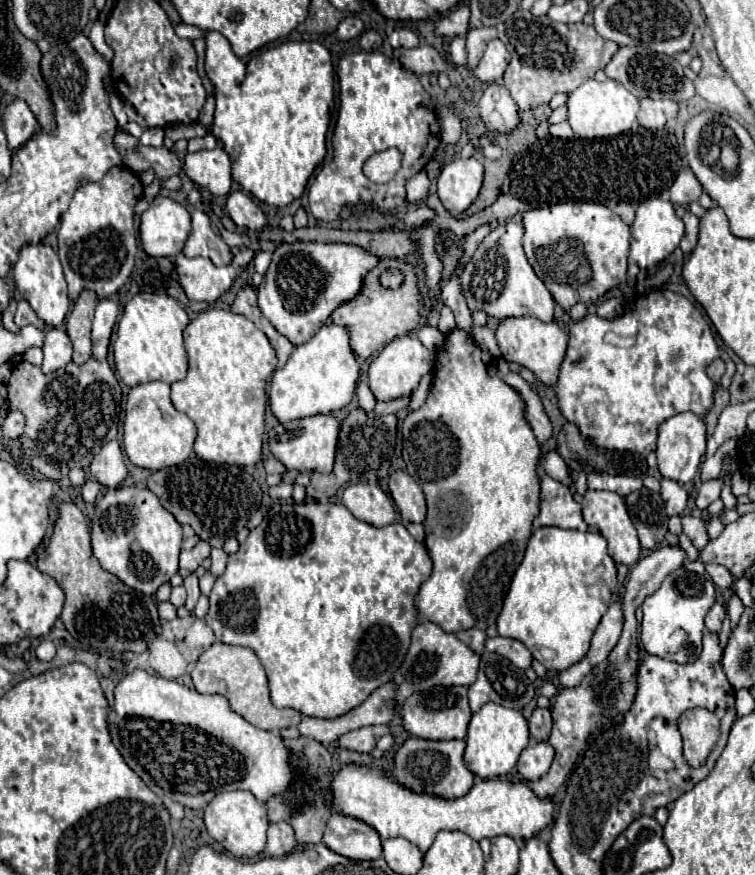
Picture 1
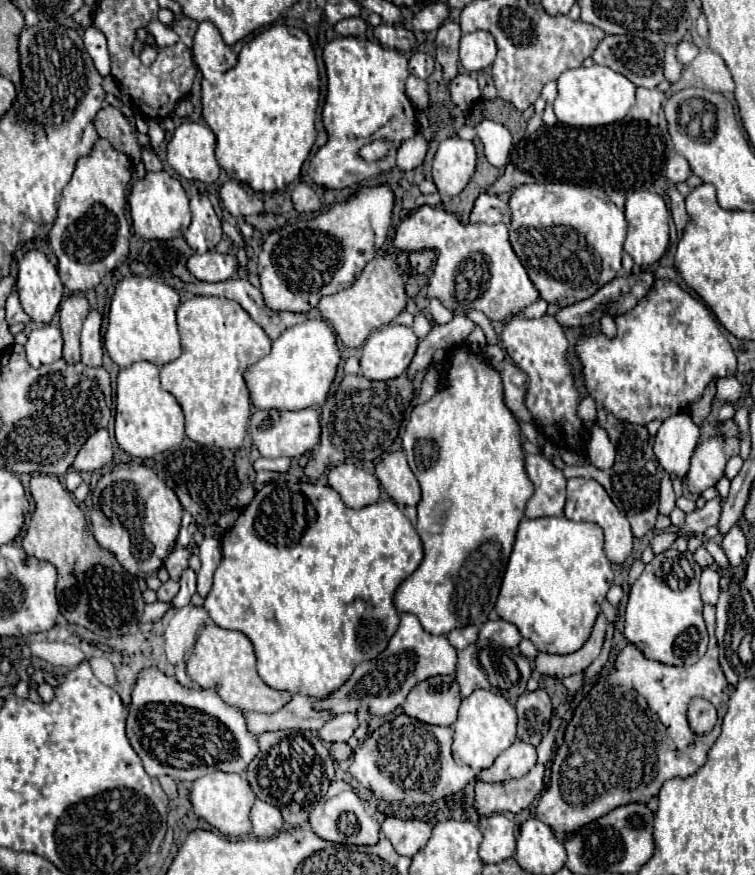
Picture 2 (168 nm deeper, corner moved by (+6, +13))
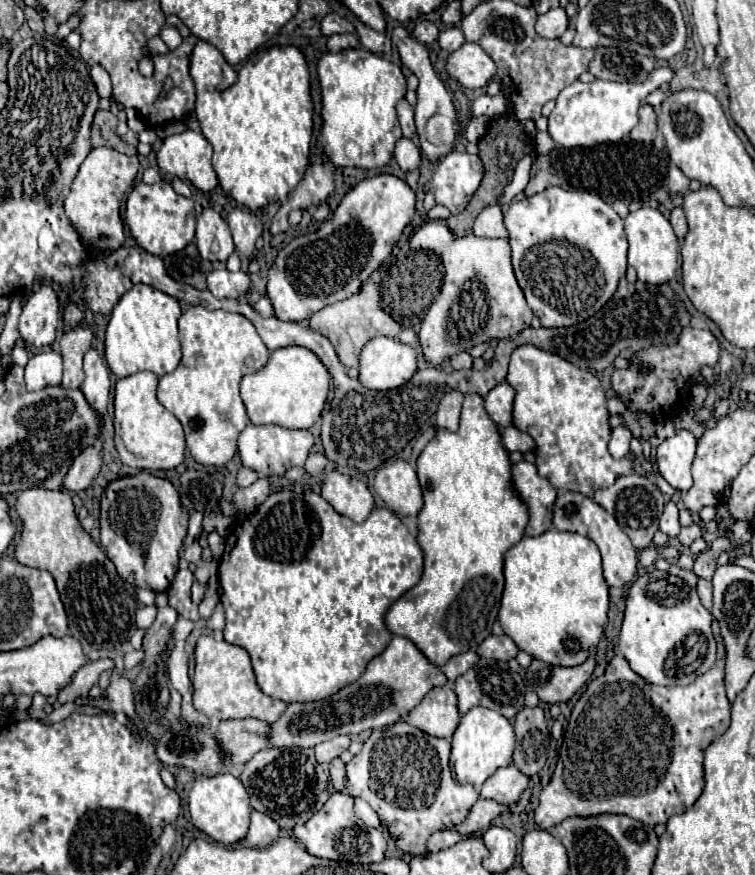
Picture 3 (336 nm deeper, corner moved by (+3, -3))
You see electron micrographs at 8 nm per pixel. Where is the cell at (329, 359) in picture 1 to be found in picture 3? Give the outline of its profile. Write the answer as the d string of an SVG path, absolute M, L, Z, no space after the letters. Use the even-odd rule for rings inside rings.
M285 346L285 348L271 352L269 362L259 372L249 374L241 380L241 398L245 402L249 420L253 424L279 424L283 428L311 428L325 408L327 394L329 394L329 382L331 382L331 376L327 368L311 350L303 346Z

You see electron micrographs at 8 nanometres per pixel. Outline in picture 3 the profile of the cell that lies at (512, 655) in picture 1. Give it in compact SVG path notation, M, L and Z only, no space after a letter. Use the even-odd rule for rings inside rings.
M491 634L491 636L487 636L481 644L479 644L479 648L477 648L477 654L481 656L481 658L491 658L491 660L511 660L511 658L515 658L517 656L517 646L515 646L515 642L507 636L507 634L501 634L501 636L495 636L495 634Z

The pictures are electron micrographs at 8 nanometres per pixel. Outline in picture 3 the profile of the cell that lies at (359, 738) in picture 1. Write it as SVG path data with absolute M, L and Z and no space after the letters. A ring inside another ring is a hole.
M337 736L337 738L333 738L333 740L321 742L321 744L315 746L315 758L317 758L317 762L321 762L321 764L325 764L325 762L329 764L333 758L341 756L341 754L349 748L349 744L351 744L349 736Z

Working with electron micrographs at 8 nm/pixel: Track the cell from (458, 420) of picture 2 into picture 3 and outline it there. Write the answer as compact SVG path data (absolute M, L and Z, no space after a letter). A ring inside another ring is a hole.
M465 394L459 430L437 430L435 438L417 458L417 478L425 498L425 506L419 512L417 542L425 554L425 570L421 580L405 592L385 616L391 634L413 640L429 662L437 666L443 666L455 654L475 650L491 634L505 584L503 554L523 538L529 522L525 502L513 488L509 452L501 442L497 424L489 420L483 402L479 394Z

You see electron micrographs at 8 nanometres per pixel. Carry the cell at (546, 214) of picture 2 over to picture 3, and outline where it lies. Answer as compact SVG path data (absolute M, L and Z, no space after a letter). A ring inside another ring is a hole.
M545 188L523 200L513 200L505 210L505 226L513 250L513 268L517 282L535 312L547 328L563 328L579 324L593 316L617 290L627 268L627 236L619 214L599 196L577 190Z

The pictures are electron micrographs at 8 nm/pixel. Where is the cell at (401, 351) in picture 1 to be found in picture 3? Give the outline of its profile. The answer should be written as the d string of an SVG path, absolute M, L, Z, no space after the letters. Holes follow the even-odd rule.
M375 338L365 344L359 362L359 382L369 390L393 390L407 384L417 370L417 350L395 338Z

